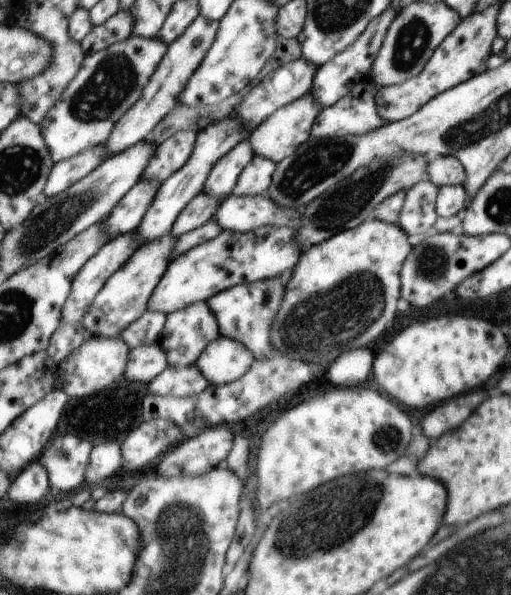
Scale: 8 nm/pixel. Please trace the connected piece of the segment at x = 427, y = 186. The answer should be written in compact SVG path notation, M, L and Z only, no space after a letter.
M426 179L421 180L405 192L406 199L400 210L396 225L407 234L422 235L436 221L435 200L438 188Z

